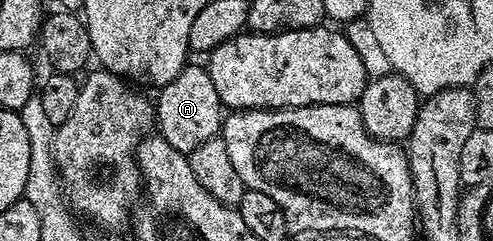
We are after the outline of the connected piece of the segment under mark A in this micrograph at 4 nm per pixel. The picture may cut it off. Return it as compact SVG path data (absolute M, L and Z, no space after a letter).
M194 62L187 63L180 74L172 78L172 82L161 85L159 92L162 93L156 99L156 128L168 146L188 154L219 135L224 119L224 105L205 67L197 68Z

